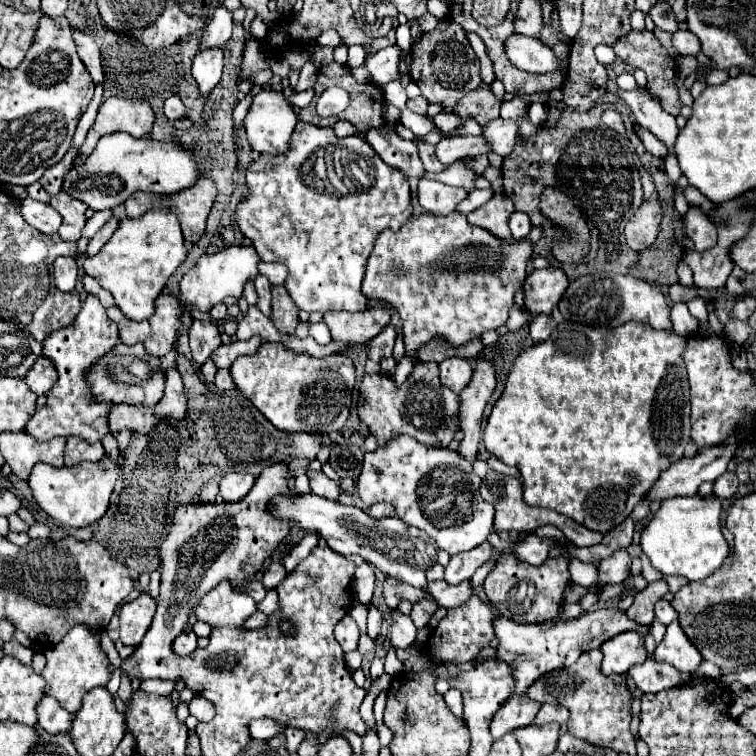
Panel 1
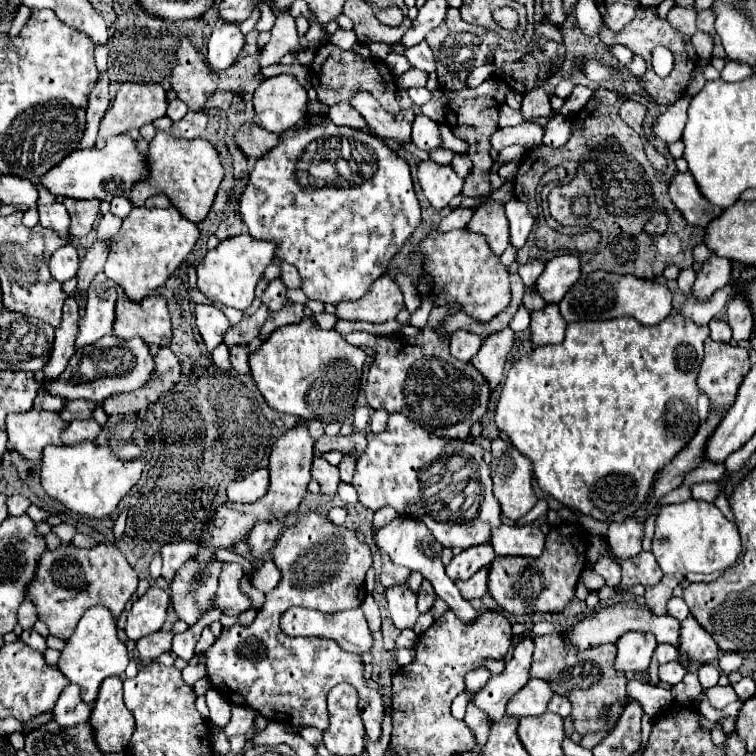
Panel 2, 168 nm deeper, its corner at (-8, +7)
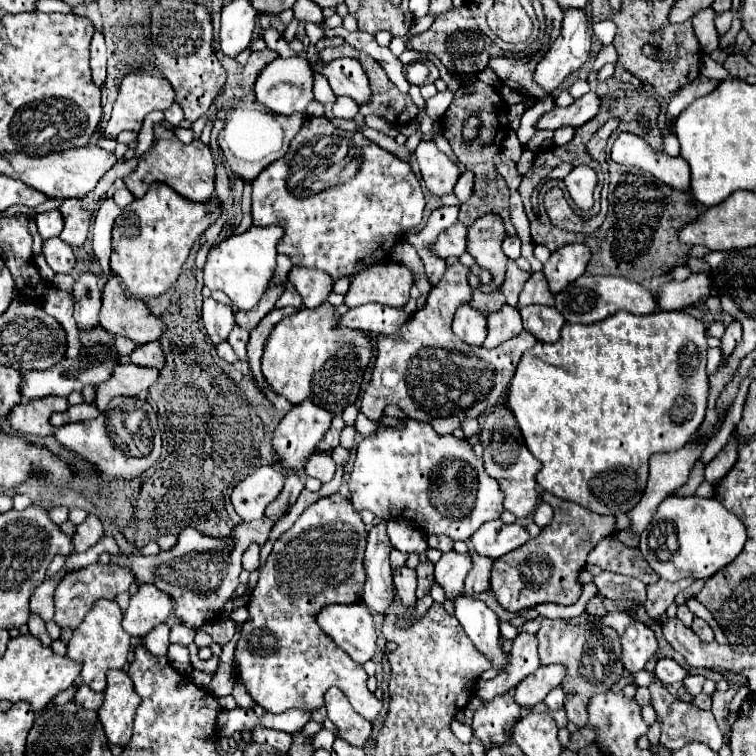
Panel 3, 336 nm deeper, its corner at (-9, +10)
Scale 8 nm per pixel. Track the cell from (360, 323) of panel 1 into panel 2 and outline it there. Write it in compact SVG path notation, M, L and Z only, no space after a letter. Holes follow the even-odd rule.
M385 274L373 282L373 288L369 288L369 292L361 300L339 302L335 316L339 320L365 320L381 324L387 320L395 320L395 316L403 308L403 292L395 284L395 280Z

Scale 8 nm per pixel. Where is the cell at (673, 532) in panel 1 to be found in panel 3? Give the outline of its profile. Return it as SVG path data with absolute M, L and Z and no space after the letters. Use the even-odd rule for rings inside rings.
M670 495L658 505L658 513L654 515L652 525L640 537L640 545L638 547L642 549L642 553L644 553L646 561L650 563L650 567L662 579L680 581L684 577L692 577L692 579L708 579L708 577L712 577L714 573L718 573L720 569L724 569L728 563L732 563L738 557L738 553L744 549L744 543L746 543L746 527L744 527L744 523L738 517L734 517L734 513L726 511L724 505L720 505L720 501L716 501L714 497L712 499L702 499L702 497L676 497L676 495ZM662 521L674 523L674 527L678 531L678 549L676 549L676 553L666 553L666 551L660 549L662 545L656 543L658 533L654 531L654 523L662 525Z

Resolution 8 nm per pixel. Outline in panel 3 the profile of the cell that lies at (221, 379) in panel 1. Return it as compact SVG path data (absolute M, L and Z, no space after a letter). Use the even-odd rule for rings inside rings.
M232 329L232 333L230 333L230 337L228 337L228 343L232 345L232 349L234 349L234 353L238 355L238 359L242 361L242 363L246 363L248 361L248 357L246 357L246 343L248 343L248 339L250 339L250 331L246 331L246 329Z

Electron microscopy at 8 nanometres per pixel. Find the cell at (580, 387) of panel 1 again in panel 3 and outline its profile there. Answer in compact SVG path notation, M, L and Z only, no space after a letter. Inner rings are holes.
M618 311L616 315L592 323L592 325L570 325L566 323L562 327L562 335L560 339L550 345L550 343L536 343L532 349L528 349L518 367L516 373L510 381L508 387L508 407L512 409L518 427L522 431L522 437L526 441L526 447L530 449L530 453L542 463L542 469L536 475L536 481L540 487L544 487L546 491L550 491L552 495L566 499L566 501L574 501L578 505L582 505L584 509L590 509L594 513L600 515L616 515L620 509L628 511L632 509L646 487L646 479L648 479L648 459L654 453L670 453L670 451L678 451L682 445L688 443L688 439L696 433L696 429L702 425L704 421L704 413L706 413L706 397L708 397L708 377L706 377L706 327L700 319L696 319L694 315L682 311L656 311L652 315L632 315L628 311Z

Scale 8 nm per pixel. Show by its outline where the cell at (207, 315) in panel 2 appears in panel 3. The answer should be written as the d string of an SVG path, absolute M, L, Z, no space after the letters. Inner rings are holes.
M208 297L208 299L204 299L204 305L202 305L202 323L204 323L212 343L220 345L222 341L228 339L228 335L234 327L234 313L230 307Z

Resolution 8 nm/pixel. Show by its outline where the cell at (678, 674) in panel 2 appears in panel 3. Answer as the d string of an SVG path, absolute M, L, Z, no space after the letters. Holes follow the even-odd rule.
M658 659L656 661L656 667L654 667L654 675L664 683L676 683L676 681L684 681L690 673L680 667L674 659Z

